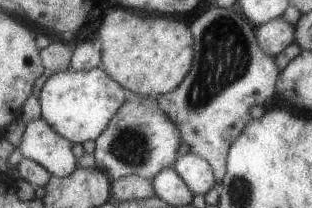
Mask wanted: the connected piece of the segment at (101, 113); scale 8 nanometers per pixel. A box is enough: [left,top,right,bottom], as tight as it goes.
[40,67,131,144]

